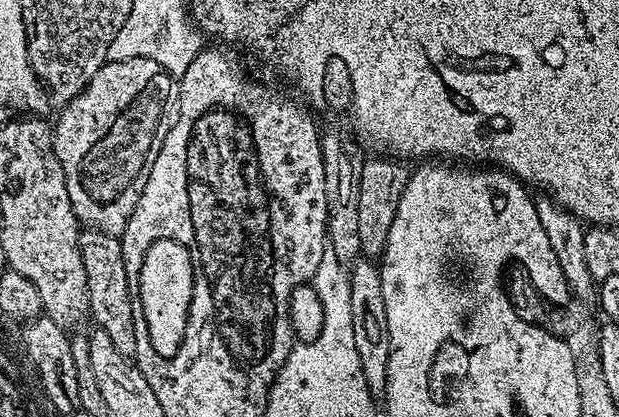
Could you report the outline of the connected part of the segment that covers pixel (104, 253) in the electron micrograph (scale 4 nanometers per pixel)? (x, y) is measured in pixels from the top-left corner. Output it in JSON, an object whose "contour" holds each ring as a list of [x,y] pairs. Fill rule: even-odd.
{"contour":[[[85,228],[80,235],[82,267],[86,267],[88,288],[88,312],[95,328],[106,331],[110,340],[122,355],[129,359],[136,356],[136,332],[134,331],[134,307],[130,299],[130,283],[126,279],[126,265],[122,259],[120,237],[106,231]]]}

